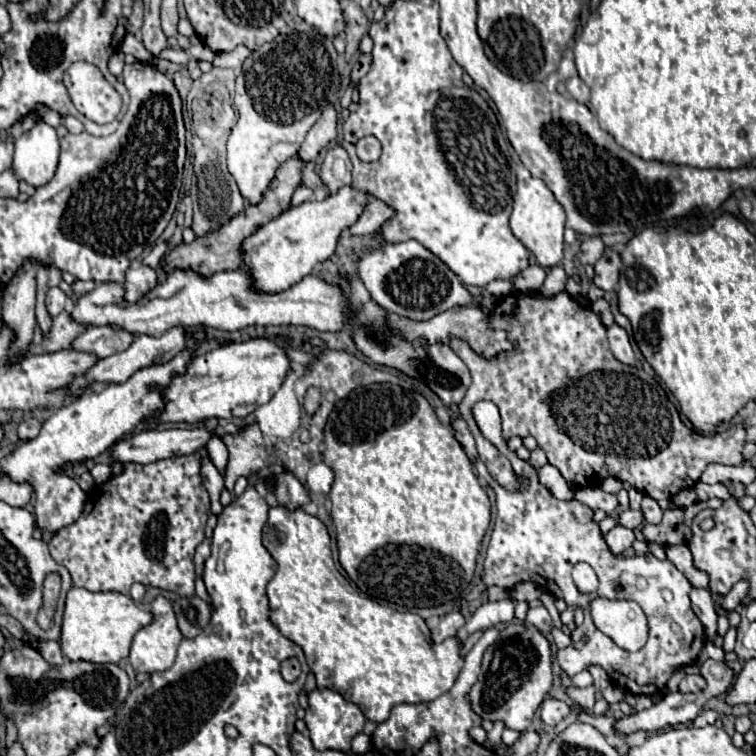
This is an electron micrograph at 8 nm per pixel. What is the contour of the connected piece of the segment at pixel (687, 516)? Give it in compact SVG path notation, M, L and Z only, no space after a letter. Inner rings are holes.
M697 503L691 507L683 509L673 509L665 511L665 517L659 525L643 525L643 535L649 543L661 543L663 547L677 545L677 543L687 543L691 537L691 519L703 509L705 505Z

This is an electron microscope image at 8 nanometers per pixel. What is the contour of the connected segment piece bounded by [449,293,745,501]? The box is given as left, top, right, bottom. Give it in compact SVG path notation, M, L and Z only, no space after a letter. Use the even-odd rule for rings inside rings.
M525 293L505 295L499 299L495 309L491 311L491 325L493 325L493 329L505 329L509 333L509 337L517 341L517 349L513 353L505 353L495 359L483 359L477 353L473 353L471 347L463 341L453 339L449 343L449 347L469 367L471 379L473 379L465 399L459 405L459 412L477 441L477 451L479 451L483 463L487 465L491 477L505 489L527 489L527 477L523 477L523 481L519 481L519 477L515 477L515 471L511 469L509 459L499 453L481 435L481 431L477 429L473 415L471 415L473 401L491 399L501 413L505 439L509 439L513 435L519 435L519 437L533 435L537 439L539 447L547 453L549 463L553 467L557 467L561 471L561 475L575 487L577 485L591 487L593 477L597 483L601 483L603 479L607 479L611 475L619 481L629 481L631 487L635 487L637 491L641 491L657 501L669 501L671 495L675 495L687 487L687 481L691 481L691 483L699 481L701 473L707 465L719 463L719 465L739 467L745 463L745 459L743 459L745 425L731 425L727 431L715 433L715 435L701 435L701 433L689 429L681 421L679 411L675 409L673 403L665 401L665 397L655 397L657 393L653 393L653 391L659 391L659 389L643 389L643 387L659 387L659 383L653 377L645 375L637 367L623 365L613 357L609 343L607 343L605 325L599 321L599 317L595 317L595 313L589 307L581 307L571 295L559 293L549 299L539 299L535 295L525 295ZM551 385L555 385L555 389L559 389L559 395L553 399L551 399Z

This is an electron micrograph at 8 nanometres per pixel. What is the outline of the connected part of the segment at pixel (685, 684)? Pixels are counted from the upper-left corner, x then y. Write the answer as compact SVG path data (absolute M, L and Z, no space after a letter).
M685 675L679 683L679 691L681 693L695 693L695 691L701 691L705 687L705 679L701 675Z

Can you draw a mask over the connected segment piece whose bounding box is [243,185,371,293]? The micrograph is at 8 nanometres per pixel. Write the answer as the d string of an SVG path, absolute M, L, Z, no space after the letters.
M345 185L339 193L333 193L323 201L305 201L287 209L275 221L269 221L255 235L245 239L243 259L251 265L255 289L265 293L285 291L309 275L317 263L327 261L337 249L341 231L349 229L359 219L359 213L367 207L369 197L369 193Z

